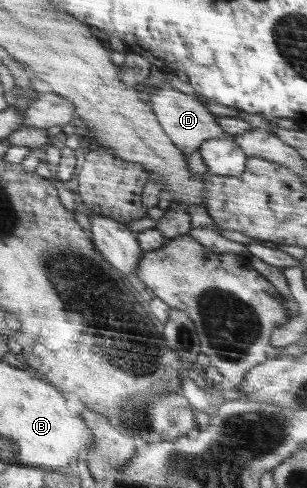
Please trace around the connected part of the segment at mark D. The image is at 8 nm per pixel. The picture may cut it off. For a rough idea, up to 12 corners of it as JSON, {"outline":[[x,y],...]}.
{"outline":[[157,86],[149,97],[167,135],[187,155],[235,135],[193,96]]}

